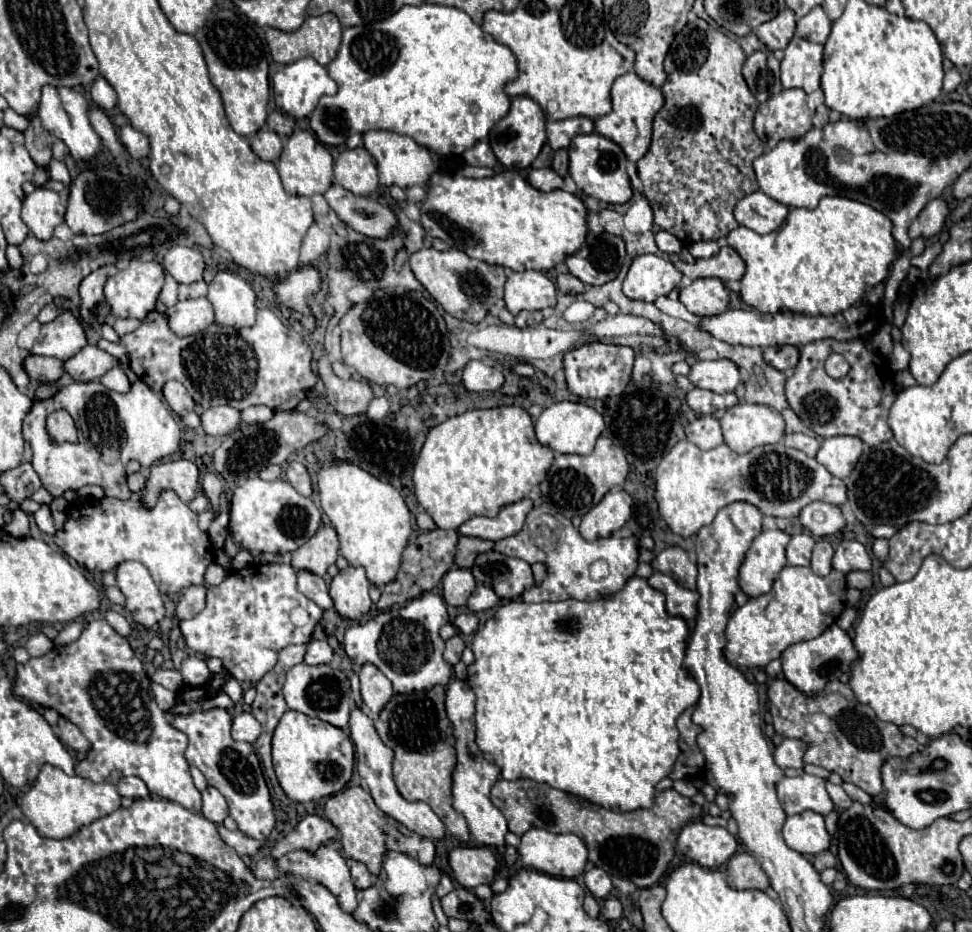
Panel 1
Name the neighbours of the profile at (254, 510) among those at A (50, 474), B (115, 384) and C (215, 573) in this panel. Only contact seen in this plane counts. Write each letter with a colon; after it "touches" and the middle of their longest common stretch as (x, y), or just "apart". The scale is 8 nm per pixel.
A: apart
B: apart
C: apart

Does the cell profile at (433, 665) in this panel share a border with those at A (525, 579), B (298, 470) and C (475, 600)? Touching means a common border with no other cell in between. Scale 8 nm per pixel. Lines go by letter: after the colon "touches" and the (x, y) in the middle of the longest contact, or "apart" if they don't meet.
A: apart
B: apart
C: apart

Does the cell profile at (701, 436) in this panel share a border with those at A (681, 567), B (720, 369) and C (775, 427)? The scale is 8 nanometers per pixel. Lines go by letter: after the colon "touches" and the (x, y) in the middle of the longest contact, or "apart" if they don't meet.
A: apart
B: apart
C: touches (721, 429)

